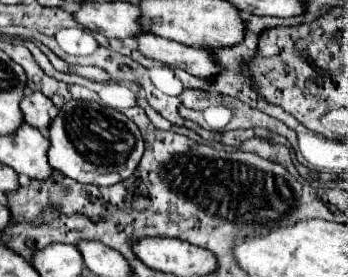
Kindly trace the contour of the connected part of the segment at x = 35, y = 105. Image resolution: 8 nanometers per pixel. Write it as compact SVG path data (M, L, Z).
M28 91L22 99L22 111L24 111L24 121L32 127L36 127L42 133L48 133L52 117L50 117L50 109L54 107L54 103L42 95L42 93L34 93Z

